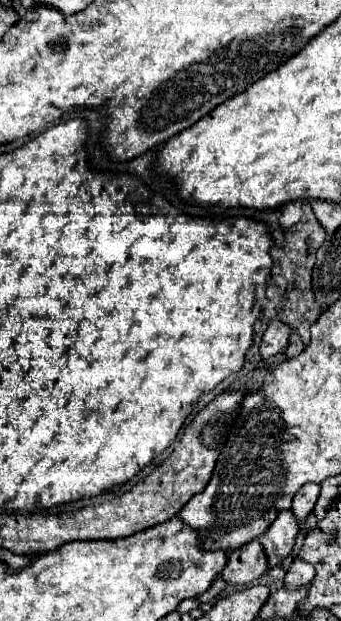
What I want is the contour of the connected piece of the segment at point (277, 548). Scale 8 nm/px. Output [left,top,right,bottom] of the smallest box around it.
[260,510,298,568]

